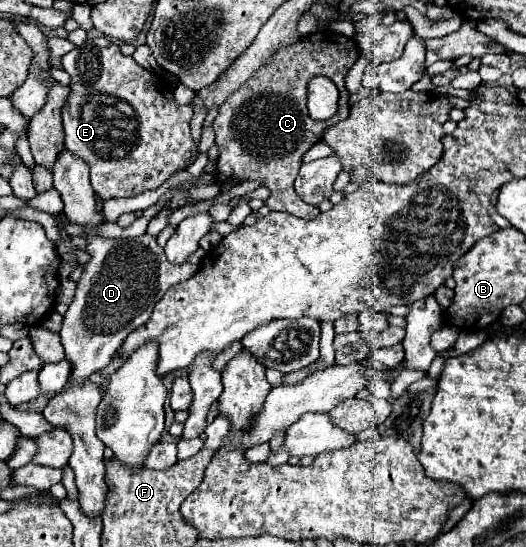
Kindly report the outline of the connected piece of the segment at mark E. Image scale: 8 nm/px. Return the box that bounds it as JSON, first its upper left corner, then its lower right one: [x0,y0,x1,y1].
[61,38,199,200]

